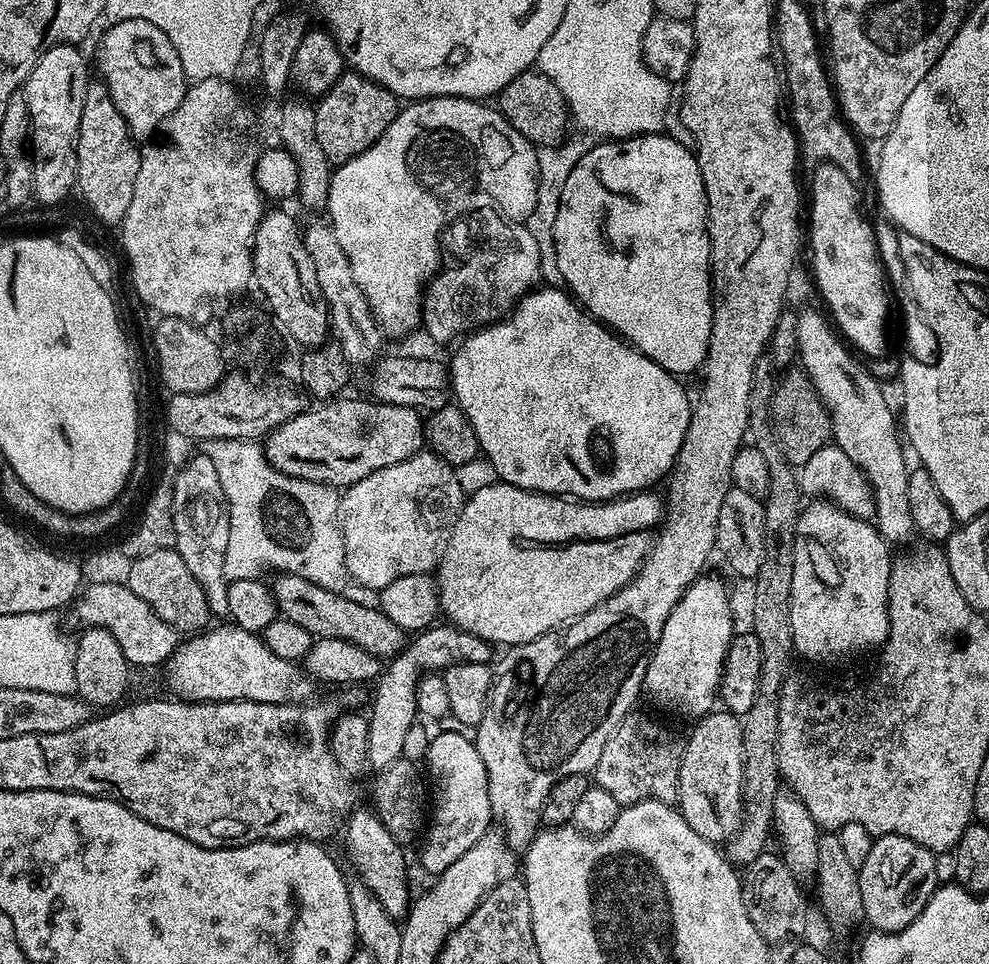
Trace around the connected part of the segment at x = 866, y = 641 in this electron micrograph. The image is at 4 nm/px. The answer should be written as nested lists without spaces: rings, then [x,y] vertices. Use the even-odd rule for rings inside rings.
[[[816,498],[803,509],[796,523],[794,578],[790,590],[790,630],[795,655],[808,660],[836,660],[855,652],[879,649],[888,637],[888,587],[893,553],[875,523],[859,520],[835,504]]]

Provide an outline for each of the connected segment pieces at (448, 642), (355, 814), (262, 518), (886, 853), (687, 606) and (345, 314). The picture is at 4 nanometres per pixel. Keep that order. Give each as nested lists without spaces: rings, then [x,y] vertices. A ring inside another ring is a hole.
[[[440,622],[422,632],[415,633],[407,641],[404,651],[391,657],[383,665],[375,681],[376,697],[372,700],[372,712],[367,713],[368,768],[373,773],[378,773],[403,757],[402,746],[406,743],[406,733],[418,720],[416,684],[421,676],[449,668],[452,664],[488,664],[492,652],[494,652],[493,645],[487,640],[478,638],[478,634],[470,634],[466,630],[457,628],[451,622]]]
[[[353,807],[346,817],[348,829],[344,832],[344,844],[348,847],[348,860],[357,872],[359,883],[366,885],[374,894],[374,898],[382,904],[382,910],[393,918],[400,918],[410,907],[408,896],[408,868],[404,865],[405,849],[382,826],[375,811],[371,807]]]
[[[210,440],[203,445],[202,452],[214,462],[228,503],[230,542],[226,546],[225,576],[252,578],[261,564],[264,568],[277,568],[275,571],[280,574],[304,578],[331,592],[345,587],[344,535],[340,533],[341,493],[335,487],[284,475],[269,463],[265,449],[254,440]]]
[[[877,836],[866,862],[859,868],[864,920],[878,932],[901,932],[935,894],[938,881],[934,874],[936,853],[901,836]]]
[[[702,574],[682,594],[678,606],[670,610],[666,626],[662,626],[662,638],[653,650],[646,666],[643,691],[660,708],[673,708],[684,716],[699,718],[713,711],[718,700],[720,674],[724,669],[724,659],[728,653],[728,643],[732,641],[732,604],[728,601],[728,588],[716,576]]]
[[[331,223],[312,224],[303,229],[304,249],[310,254],[310,262],[314,262],[314,270],[318,278],[318,286],[328,303],[330,328],[338,341],[338,345],[349,361],[360,360],[368,348],[368,340],[360,328],[373,327],[374,317],[368,300],[352,277],[350,258],[346,258],[346,250],[338,246],[338,238],[334,234]]]

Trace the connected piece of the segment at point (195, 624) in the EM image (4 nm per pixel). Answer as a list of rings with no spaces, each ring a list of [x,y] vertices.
[[[175,547],[154,550],[150,554],[142,554],[138,559],[127,565],[128,577],[126,583],[162,622],[176,629],[180,634],[196,634],[207,629],[210,624],[210,613],[207,606],[206,594],[200,583],[186,570],[186,564],[176,553]]]

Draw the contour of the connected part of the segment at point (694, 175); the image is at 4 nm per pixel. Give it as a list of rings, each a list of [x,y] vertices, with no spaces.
[[[667,134],[630,136],[623,140],[600,142],[592,147],[596,148],[577,159],[574,170],[570,170],[570,178],[566,178],[566,186],[562,186],[558,218],[554,221],[554,250],[558,254],[558,270],[562,270],[567,291],[579,301],[588,315],[595,316],[601,324],[619,334],[643,356],[648,356],[673,376],[684,378],[687,372],[695,368],[697,371],[708,357],[712,329],[712,247],[708,237],[708,203],[695,151],[682,146]]]

